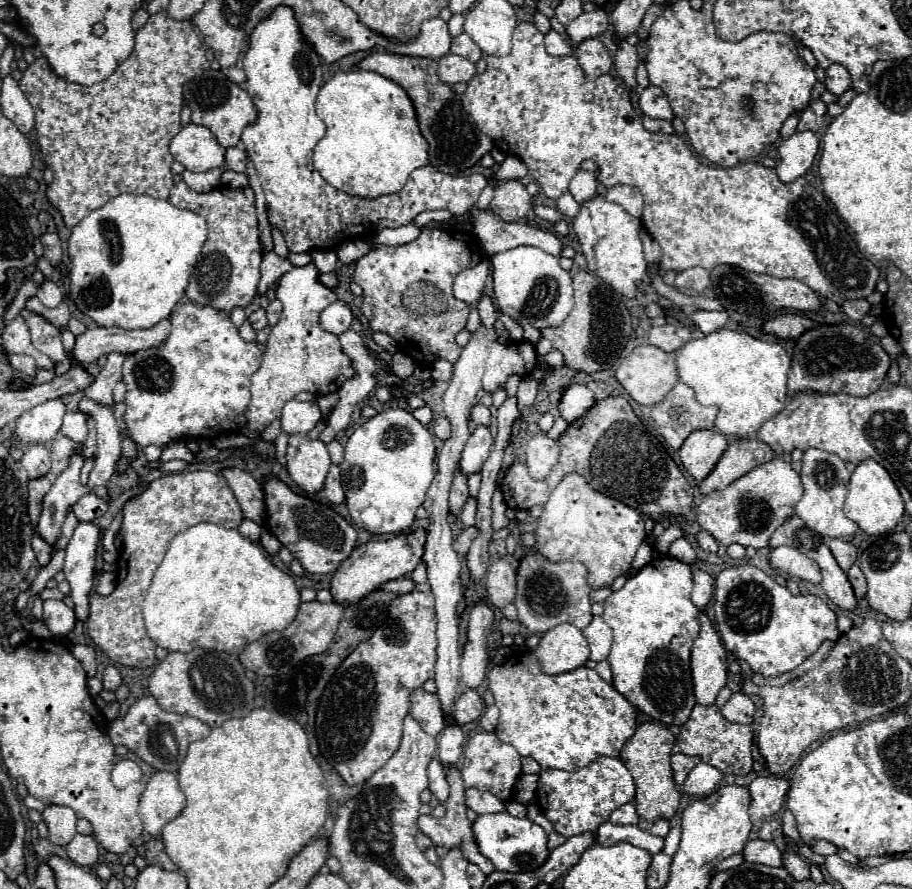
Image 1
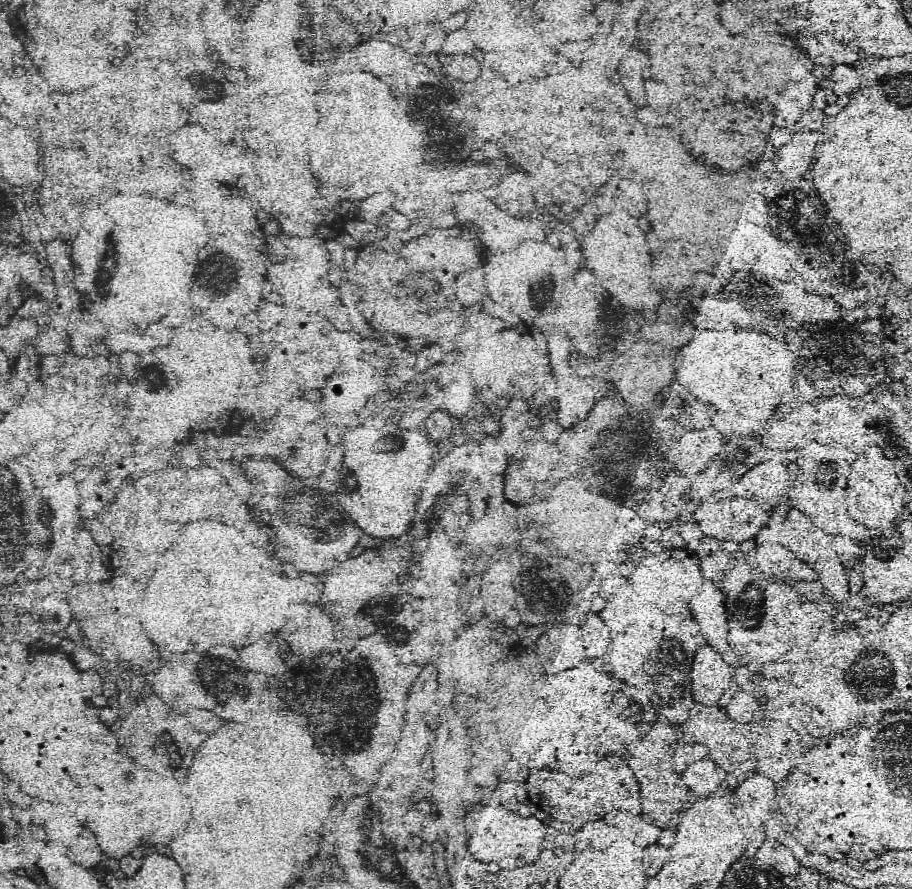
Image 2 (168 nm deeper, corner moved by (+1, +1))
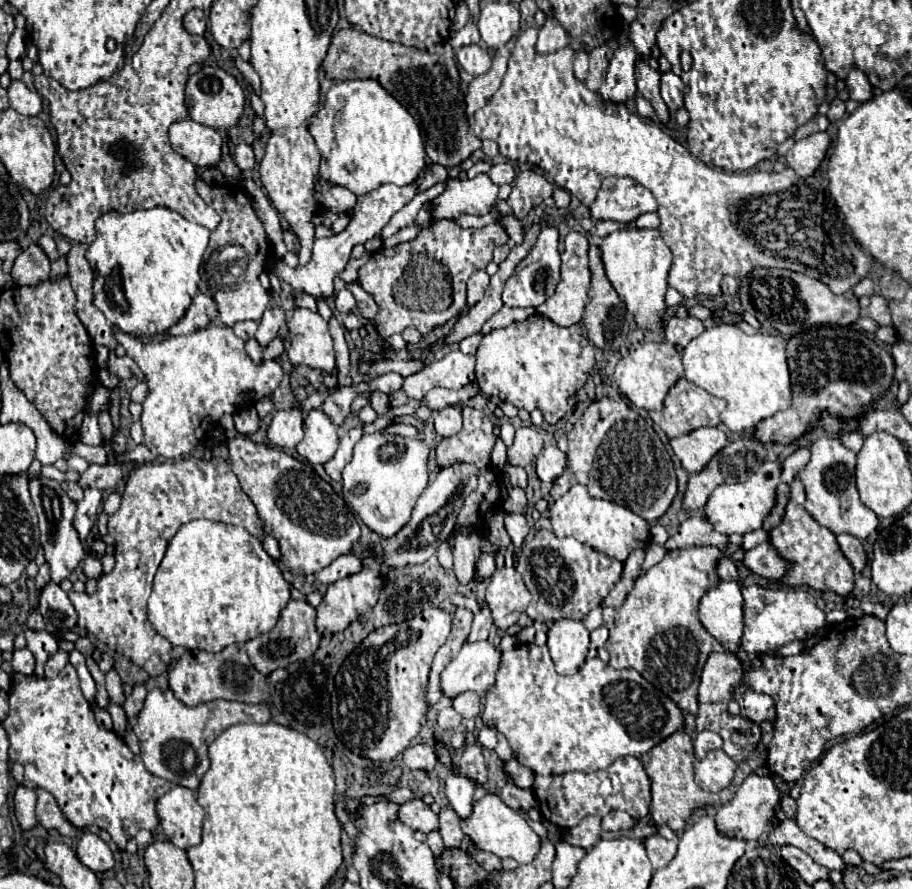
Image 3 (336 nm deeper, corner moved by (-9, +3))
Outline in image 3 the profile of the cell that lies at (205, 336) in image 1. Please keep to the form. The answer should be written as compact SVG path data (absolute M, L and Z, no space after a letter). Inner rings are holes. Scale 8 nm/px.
M209 324L189 336L149 342L125 334L115 326L113 332L127 356L133 358L145 374L149 392L143 400L141 426L147 448L163 458L187 456L203 440L205 418L217 424L223 414L235 414L245 404L259 402L273 394L283 378L281 364L275 360L255 364L245 352L245 342L235 336L229 326Z

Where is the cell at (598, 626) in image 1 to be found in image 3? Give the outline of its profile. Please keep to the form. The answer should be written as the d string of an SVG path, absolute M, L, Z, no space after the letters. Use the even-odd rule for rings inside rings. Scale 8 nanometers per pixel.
M599 626L591 632L591 650L601 648L607 642L607 626Z

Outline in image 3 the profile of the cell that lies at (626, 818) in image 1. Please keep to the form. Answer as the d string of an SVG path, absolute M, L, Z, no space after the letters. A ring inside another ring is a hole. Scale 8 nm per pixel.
M609 812L603 818L603 828L605 830L627 830L635 826L635 818L631 818L627 812Z

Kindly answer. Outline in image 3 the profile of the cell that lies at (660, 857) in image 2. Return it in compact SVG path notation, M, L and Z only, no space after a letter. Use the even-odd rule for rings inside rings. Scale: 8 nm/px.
M659 834L651 836L645 840L645 848L647 848L647 856L653 864L653 870L659 870L663 866L667 866L675 854L677 854L677 840L667 840Z

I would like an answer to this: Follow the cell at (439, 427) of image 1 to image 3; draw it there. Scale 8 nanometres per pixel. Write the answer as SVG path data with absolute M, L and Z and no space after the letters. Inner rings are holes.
M453 406L435 412L433 418L435 418L435 430L443 438L449 438L461 430L461 412L455 410Z

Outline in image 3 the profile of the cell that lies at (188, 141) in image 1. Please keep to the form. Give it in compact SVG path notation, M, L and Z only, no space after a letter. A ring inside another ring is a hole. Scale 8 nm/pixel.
M195 120L171 124L169 140L177 154L181 154L199 168L217 166L221 160L223 138L219 136L217 130L203 126Z

